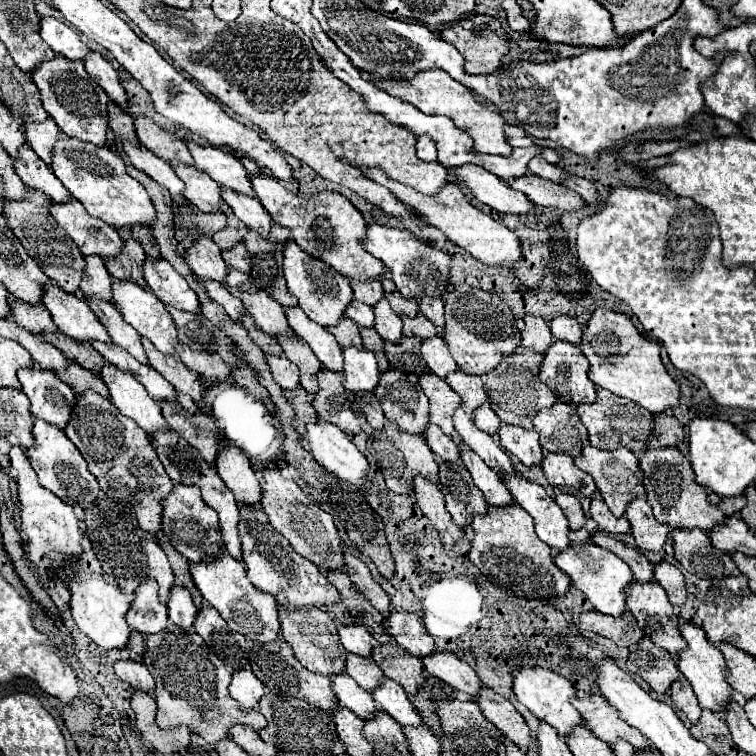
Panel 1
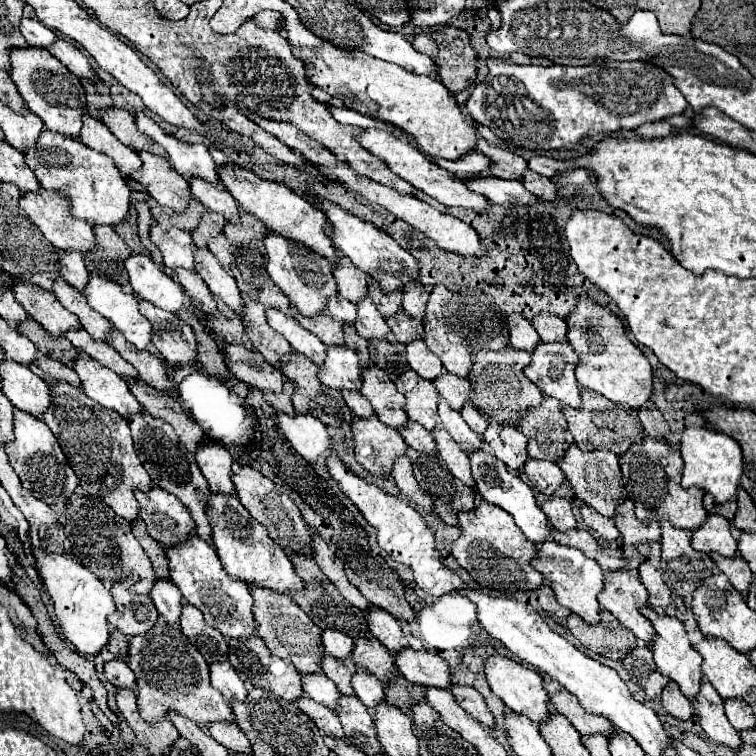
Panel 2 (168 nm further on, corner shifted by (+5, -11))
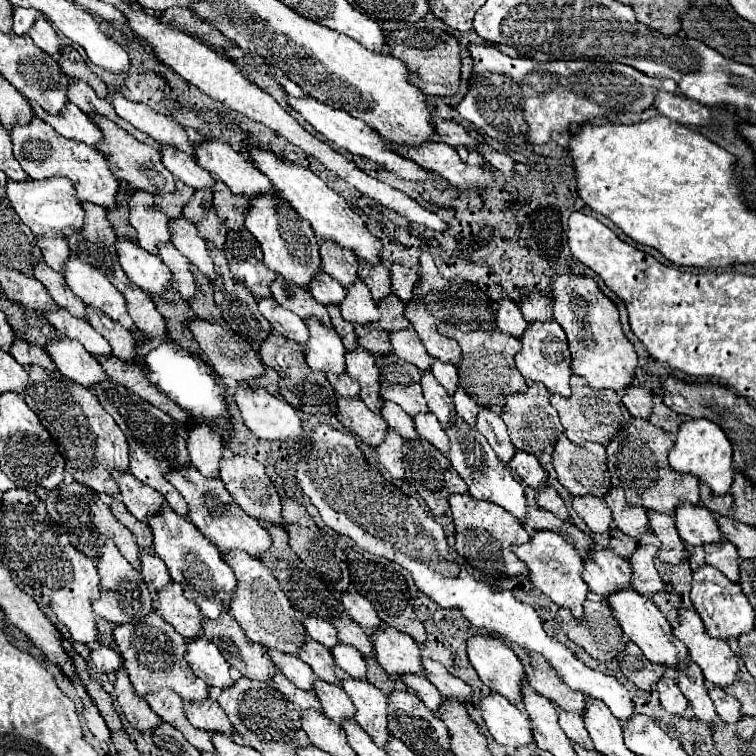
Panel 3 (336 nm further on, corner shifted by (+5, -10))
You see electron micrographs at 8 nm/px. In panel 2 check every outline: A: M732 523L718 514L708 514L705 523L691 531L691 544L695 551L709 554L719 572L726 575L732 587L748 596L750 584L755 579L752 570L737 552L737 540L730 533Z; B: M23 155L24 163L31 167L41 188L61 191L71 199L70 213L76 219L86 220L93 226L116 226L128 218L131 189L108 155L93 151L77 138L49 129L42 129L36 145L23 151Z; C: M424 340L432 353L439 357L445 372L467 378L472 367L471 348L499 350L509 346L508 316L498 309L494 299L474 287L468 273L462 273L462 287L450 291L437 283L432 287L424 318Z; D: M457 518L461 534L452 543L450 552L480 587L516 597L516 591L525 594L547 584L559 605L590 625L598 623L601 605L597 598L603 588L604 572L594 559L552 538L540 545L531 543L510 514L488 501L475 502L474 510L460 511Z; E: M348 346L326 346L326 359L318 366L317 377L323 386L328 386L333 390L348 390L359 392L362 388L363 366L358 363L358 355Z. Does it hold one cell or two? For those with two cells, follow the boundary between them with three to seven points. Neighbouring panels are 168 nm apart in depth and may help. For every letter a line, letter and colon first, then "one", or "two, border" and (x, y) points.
A: two, border (737, 553), (733, 556), (724, 556), (714, 552), (709, 554)
B: one
C: one
D: two, border (537, 545), (529, 563), (542, 575), (545, 583)
E: one

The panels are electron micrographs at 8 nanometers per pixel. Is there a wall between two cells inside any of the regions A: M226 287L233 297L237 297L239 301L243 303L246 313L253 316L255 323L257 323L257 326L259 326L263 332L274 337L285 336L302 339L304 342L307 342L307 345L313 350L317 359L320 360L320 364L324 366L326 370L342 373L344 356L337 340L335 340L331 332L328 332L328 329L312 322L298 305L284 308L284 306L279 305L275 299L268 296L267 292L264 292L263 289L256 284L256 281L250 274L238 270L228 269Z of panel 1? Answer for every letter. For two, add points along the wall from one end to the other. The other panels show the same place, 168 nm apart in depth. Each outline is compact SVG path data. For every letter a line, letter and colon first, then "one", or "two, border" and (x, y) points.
A: two, border (284, 308), (287, 323), (297, 337)

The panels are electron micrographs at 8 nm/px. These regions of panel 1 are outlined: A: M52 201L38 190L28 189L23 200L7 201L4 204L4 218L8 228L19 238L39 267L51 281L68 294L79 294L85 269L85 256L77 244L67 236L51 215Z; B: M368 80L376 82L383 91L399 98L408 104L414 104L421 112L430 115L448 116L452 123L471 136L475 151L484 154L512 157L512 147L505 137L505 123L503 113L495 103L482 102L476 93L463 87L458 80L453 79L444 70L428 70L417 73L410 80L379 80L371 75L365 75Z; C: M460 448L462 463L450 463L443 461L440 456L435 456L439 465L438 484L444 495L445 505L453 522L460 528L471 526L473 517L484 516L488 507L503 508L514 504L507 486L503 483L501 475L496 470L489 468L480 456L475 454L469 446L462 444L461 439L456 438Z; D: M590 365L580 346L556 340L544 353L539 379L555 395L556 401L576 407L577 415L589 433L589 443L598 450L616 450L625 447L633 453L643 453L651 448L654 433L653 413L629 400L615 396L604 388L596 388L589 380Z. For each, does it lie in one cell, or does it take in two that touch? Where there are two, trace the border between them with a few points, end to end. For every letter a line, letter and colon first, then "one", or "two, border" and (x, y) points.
A: one
B: one
C: two, border (462, 462), (472, 482), (480, 491), (488, 506)
D: two, border (596, 388), (596, 395), (592, 403), (580, 403), (576, 407)

